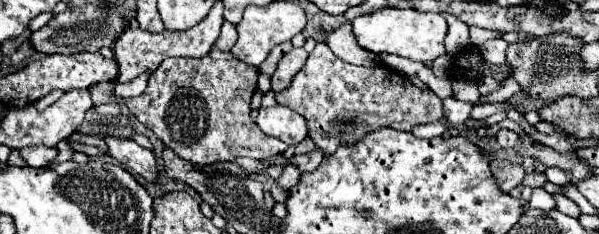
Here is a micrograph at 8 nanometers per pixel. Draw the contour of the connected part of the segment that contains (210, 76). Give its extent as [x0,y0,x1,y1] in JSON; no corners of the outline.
[88,22,288,164]

